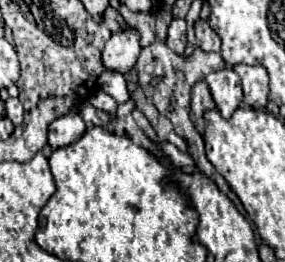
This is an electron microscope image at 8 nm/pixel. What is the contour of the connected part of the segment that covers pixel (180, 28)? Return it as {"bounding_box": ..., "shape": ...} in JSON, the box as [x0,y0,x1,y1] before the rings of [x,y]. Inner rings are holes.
{"bounding_box":[166,18,186,54],"shape":[[[174,18],[172,20],[172,24],[168,28],[168,40],[166,40],[166,44],[176,54],[184,54],[184,46],[186,46],[186,22],[182,18]]]}

